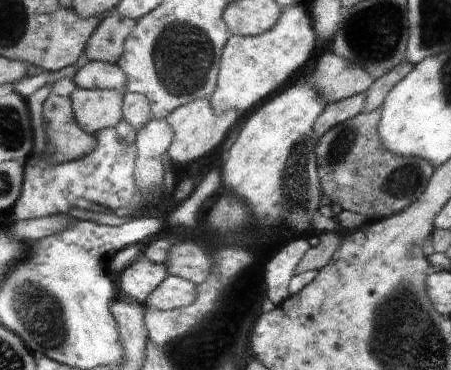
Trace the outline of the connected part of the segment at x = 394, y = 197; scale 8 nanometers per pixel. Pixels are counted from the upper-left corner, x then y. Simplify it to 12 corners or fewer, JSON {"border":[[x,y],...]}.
{"border":[[381,107],[322,134],[323,194],[383,218],[423,194],[435,170],[378,135]]}

